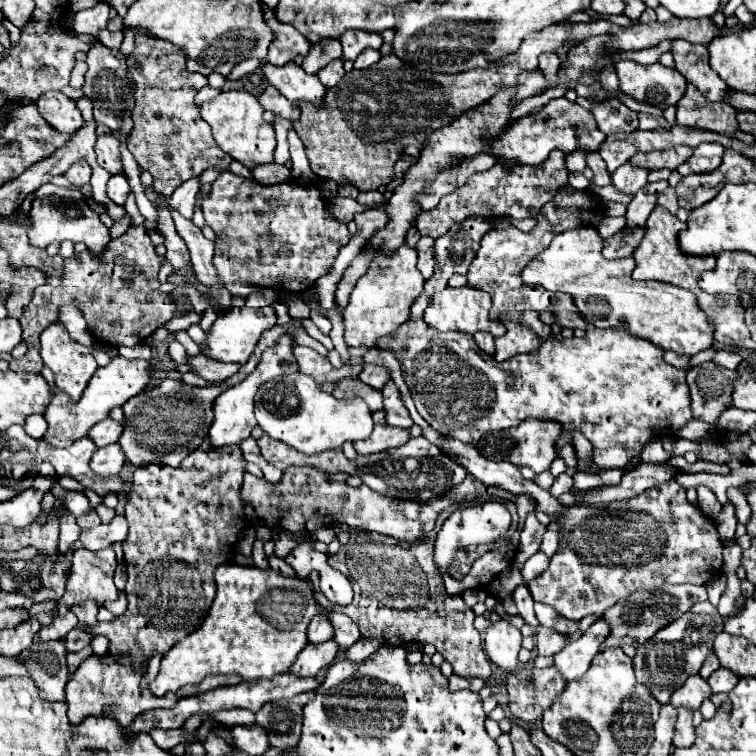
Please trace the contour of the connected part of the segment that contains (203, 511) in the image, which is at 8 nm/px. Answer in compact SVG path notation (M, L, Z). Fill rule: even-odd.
M205 438L201 446L189 454L177 468L155 460L143 468L135 470L131 486L131 496L125 504L125 518L129 522L129 536L123 542L125 564L127 564L127 612L117 616L111 622L99 622L89 629L89 634L103 635L109 638L109 652L119 656L123 652L155 652L165 654L173 644L189 636L197 630L205 618L205 610L211 606L215 598L215 580L213 572L219 564L229 562L233 558L233 544L237 542L239 528L245 526L243 500L241 500L241 484L243 484L243 456L239 446L223 446L215 448Z

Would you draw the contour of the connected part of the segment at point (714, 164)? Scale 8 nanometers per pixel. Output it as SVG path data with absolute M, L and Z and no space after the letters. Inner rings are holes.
M699 144L695 150L693 150L693 156L683 162L677 172L681 176L689 176L689 174L705 174L705 172L711 172L715 168L719 168L721 164L721 158L723 158L723 146L721 144Z

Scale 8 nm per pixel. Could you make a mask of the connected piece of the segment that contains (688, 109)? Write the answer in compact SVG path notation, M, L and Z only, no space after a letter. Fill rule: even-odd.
M687 84L687 90L677 104L677 124L689 126L689 128L713 130L719 134L735 136L745 144L753 144L755 138L739 130L735 112L737 110L729 104L711 104L693 84Z

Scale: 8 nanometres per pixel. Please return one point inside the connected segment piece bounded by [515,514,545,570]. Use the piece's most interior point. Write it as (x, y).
(531, 536)

